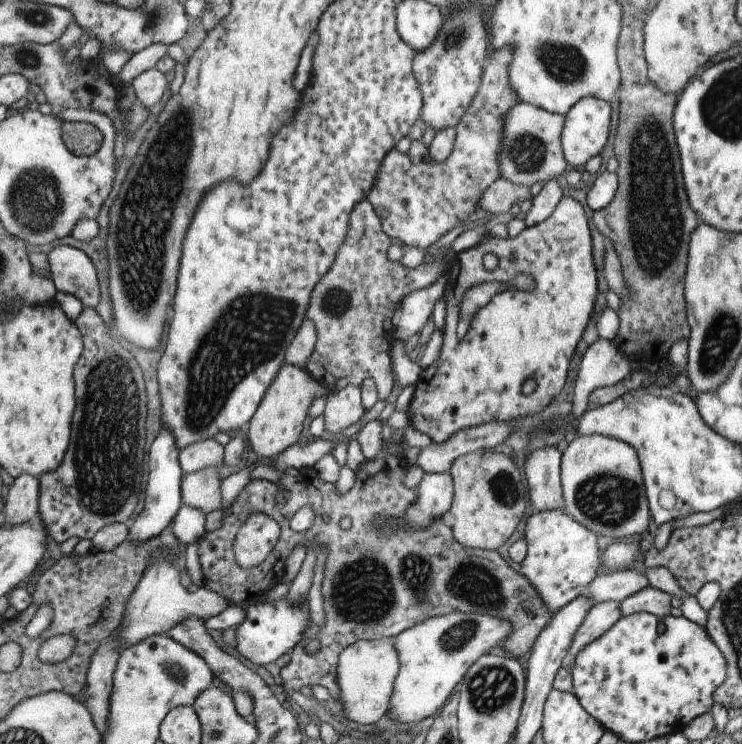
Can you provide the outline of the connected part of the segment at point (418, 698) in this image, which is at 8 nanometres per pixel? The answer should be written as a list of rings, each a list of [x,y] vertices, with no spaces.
[[[452,611],[448,615],[427,619],[396,634],[392,641],[397,653],[398,671],[393,681],[385,716],[393,722],[411,725],[433,714],[441,704],[446,702],[453,690],[457,688],[457,684],[463,678],[464,672],[467,672],[467,669],[475,662],[475,659],[485,654],[490,647],[501,644],[506,634],[508,635],[510,632],[510,625],[503,619],[473,612]]]

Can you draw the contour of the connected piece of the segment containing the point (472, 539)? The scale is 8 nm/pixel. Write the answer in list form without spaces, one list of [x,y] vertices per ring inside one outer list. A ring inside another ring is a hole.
[[[485,451],[458,456],[449,472],[453,488],[449,508],[453,516],[450,527],[453,538],[468,549],[495,551],[514,533],[525,512],[528,488],[521,470],[510,455]]]

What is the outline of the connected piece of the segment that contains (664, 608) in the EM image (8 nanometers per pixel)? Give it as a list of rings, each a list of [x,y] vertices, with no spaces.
[[[647,585],[639,592],[624,598],[619,603],[620,614],[627,616],[631,613],[646,612],[654,614],[659,620],[670,614],[670,598],[666,592]]]

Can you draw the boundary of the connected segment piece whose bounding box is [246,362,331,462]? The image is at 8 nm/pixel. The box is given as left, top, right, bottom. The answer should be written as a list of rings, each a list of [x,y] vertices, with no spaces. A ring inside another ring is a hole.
[[[283,363],[275,373],[266,394],[260,400],[249,420],[246,438],[250,455],[262,462],[271,460],[287,447],[298,443],[301,422],[308,414],[314,398],[327,396],[331,390],[319,384],[306,370],[289,363]]]

